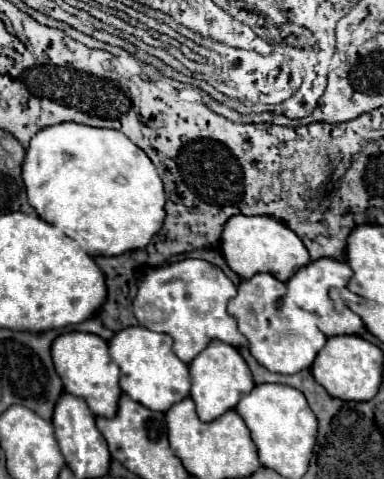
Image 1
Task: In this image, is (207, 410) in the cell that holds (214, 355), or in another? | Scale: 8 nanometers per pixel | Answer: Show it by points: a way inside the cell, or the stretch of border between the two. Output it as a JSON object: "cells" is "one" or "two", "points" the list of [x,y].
{"cells":"one","points":[[221,361]]}

